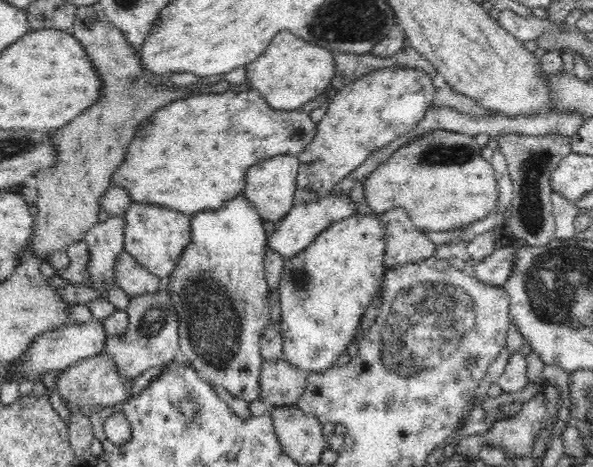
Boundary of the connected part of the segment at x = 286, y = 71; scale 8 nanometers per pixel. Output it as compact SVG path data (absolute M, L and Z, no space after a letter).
M281 30L271 40L269 48L245 68L247 89L259 91L275 110L292 111L330 89L335 76L335 59L330 50L315 46L289 30Z

